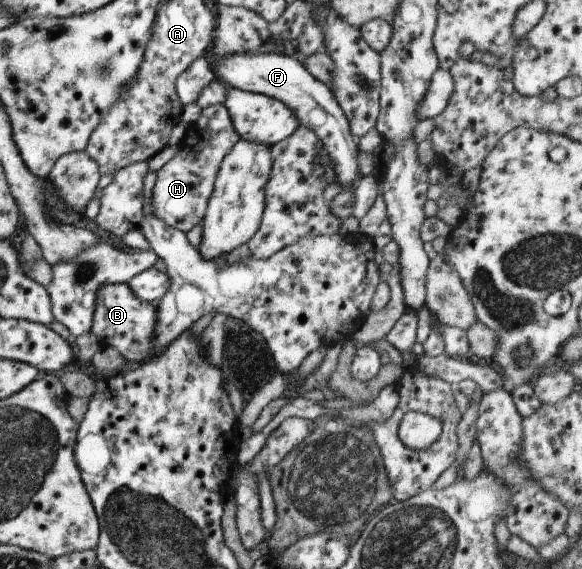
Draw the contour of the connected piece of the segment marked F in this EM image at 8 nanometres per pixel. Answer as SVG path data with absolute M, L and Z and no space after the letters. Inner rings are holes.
M208 53L207 57L211 61L215 79L222 79L231 88L263 94L267 98L280 101L298 119L299 125L310 128L328 153L342 189L353 191L353 183L359 177L356 164L356 140L349 131L347 118L335 101L331 89L309 75L298 61L283 54L221 53L221 55L210 56Z

